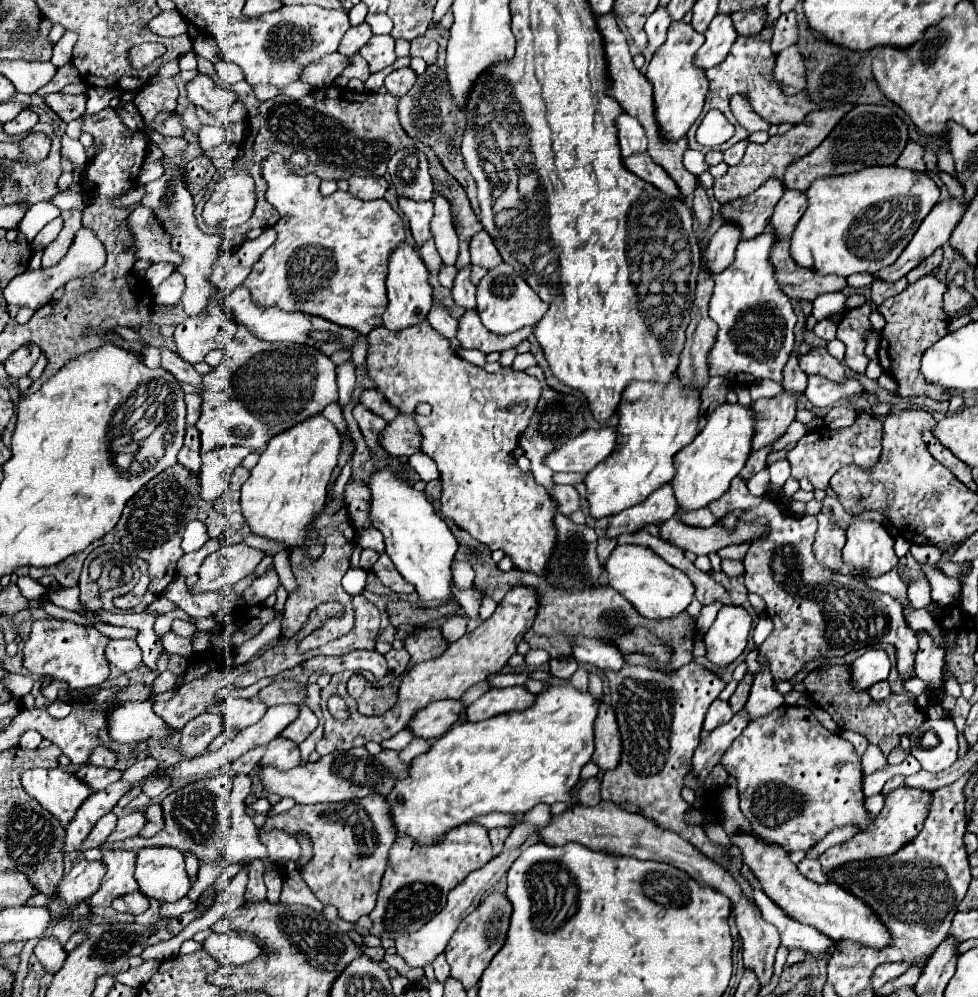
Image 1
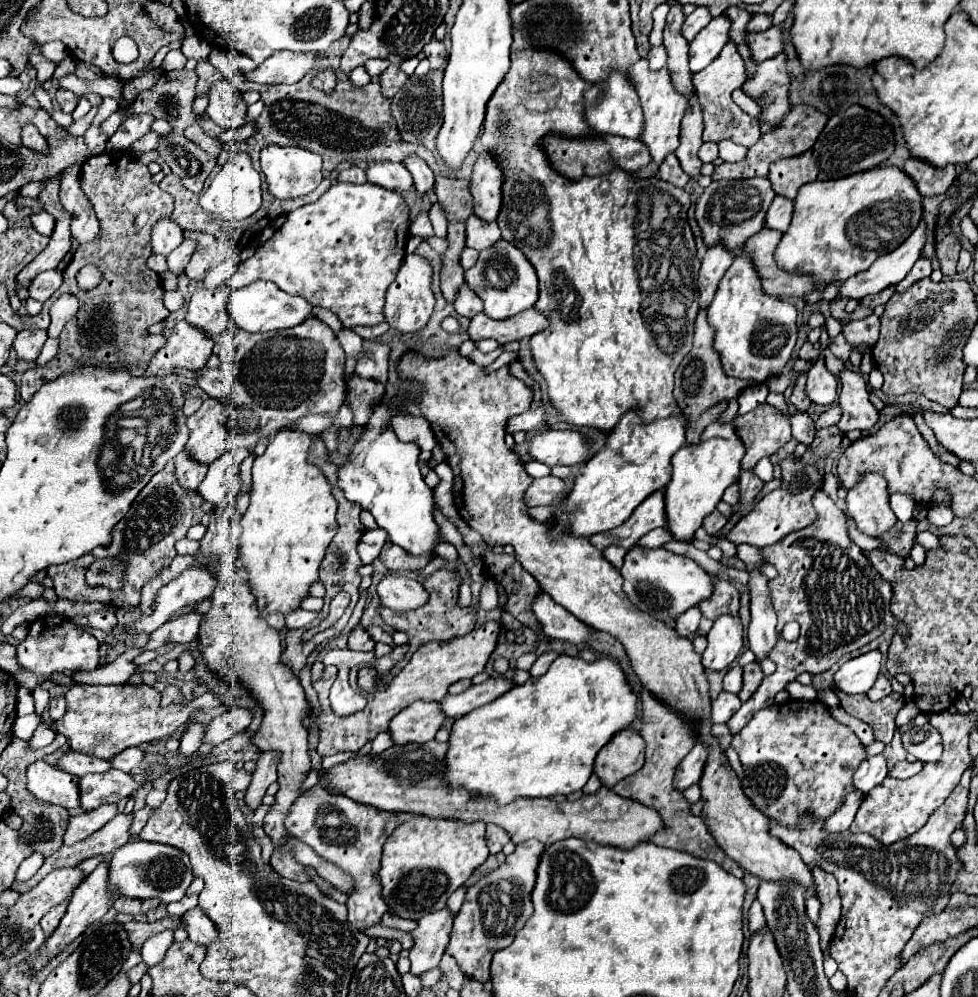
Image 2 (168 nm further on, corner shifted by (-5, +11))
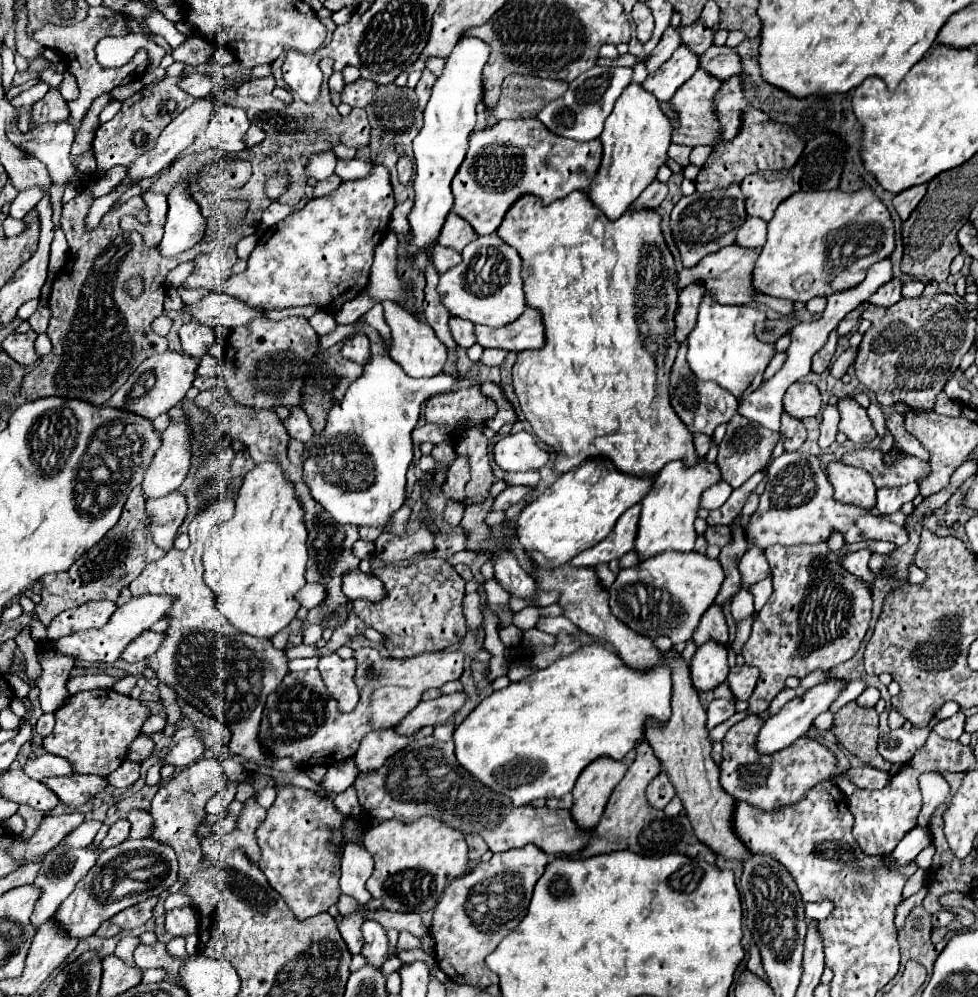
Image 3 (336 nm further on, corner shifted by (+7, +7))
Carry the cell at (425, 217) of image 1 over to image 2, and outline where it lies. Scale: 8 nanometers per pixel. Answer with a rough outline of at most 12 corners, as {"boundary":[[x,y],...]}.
{"boundary":[[402,163],[368,165],[366,179],[394,191],[414,185]]}

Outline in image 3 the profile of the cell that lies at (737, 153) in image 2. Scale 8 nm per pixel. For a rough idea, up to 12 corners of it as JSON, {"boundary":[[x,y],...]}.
{"boundary":[[708,145],[694,147],[690,163],[702,167],[712,153]]}

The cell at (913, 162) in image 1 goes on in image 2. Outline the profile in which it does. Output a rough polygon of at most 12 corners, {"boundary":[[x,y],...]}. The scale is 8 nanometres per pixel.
{"boundary":[[912,157],[904,171],[922,197],[936,197],[956,179],[954,165],[934,169]]}

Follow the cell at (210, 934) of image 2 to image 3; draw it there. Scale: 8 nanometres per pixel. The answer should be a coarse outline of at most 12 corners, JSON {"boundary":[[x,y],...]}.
{"boundary":[[192,907],[166,913],[166,933],[188,937],[198,933]]}

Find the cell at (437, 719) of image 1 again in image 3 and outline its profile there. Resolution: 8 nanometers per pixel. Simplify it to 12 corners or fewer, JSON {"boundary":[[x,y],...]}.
{"boundary":[[396,727],[376,729],[354,755],[360,773],[384,765],[406,745],[432,735],[422,727],[406,737]]}

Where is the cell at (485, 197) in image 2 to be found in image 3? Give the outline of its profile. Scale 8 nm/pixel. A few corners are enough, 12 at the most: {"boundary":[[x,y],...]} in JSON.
{"boundary":[[538,119],[470,135],[452,213],[478,235],[522,193],[552,203],[586,191],[600,139]]}

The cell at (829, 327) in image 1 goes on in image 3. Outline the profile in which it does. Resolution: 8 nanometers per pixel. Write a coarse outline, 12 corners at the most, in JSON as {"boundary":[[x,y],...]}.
{"boundary":[[786,351],[776,353],[764,373],[764,379],[778,373],[786,361]]}

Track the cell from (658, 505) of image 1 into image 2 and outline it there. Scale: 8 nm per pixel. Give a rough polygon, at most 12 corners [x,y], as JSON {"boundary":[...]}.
{"boundary":[[652,493],[618,529],[590,537],[600,551],[630,549],[666,525],[664,493]]}

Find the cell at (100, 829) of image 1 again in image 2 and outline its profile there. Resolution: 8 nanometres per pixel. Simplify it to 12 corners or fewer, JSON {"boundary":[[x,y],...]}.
{"boundary":[[116,805],[72,815],[64,845],[84,841],[104,827]]}

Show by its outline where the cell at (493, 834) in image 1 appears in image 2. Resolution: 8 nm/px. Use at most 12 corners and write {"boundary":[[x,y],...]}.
{"boundary":[[486,825],[492,855],[500,853],[510,837],[502,827]]}

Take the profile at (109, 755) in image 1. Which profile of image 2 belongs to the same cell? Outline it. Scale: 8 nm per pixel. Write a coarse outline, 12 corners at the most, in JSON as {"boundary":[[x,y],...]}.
{"boundary":[[126,749],[112,759],[112,767],[132,773],[142,763],[144,751]]}

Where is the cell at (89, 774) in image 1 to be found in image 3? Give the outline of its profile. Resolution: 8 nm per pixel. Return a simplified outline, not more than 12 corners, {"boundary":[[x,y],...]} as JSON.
{"boundary":[[44,753],[24,767],[28,777],[72,775],[70,761]]}

